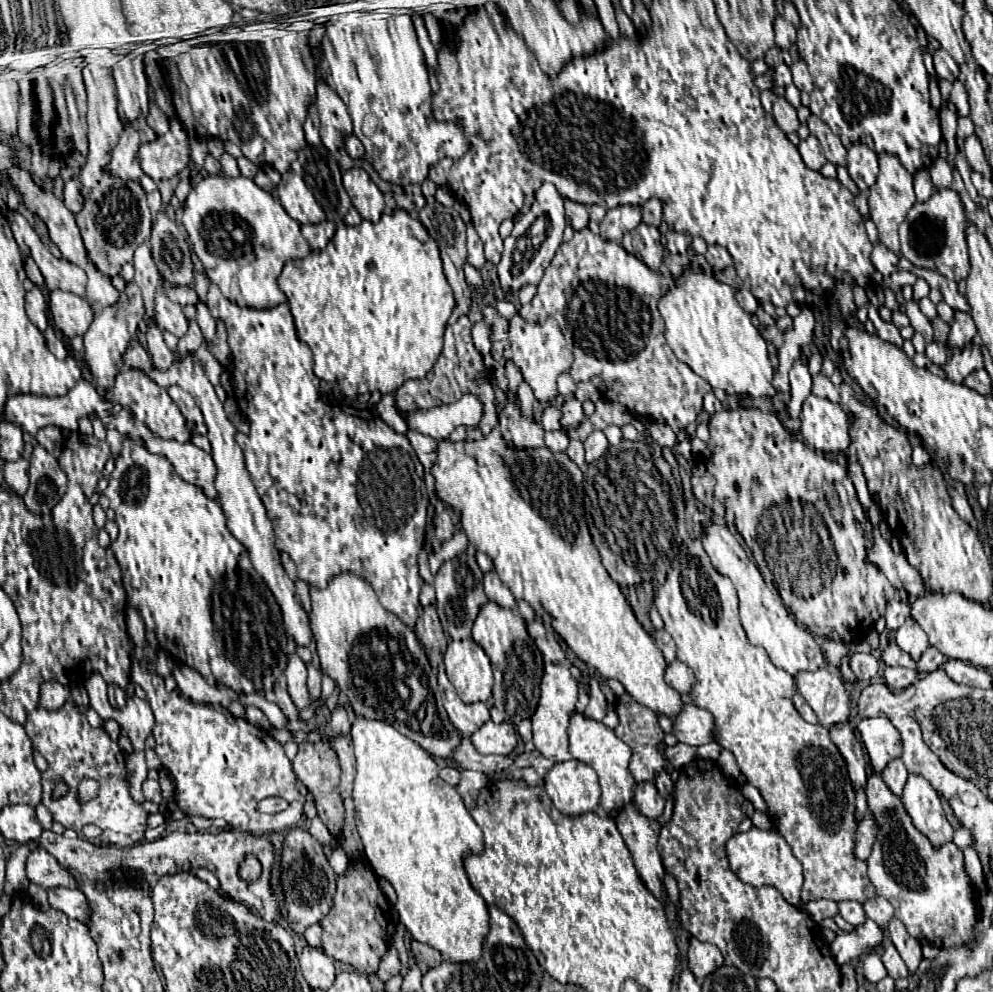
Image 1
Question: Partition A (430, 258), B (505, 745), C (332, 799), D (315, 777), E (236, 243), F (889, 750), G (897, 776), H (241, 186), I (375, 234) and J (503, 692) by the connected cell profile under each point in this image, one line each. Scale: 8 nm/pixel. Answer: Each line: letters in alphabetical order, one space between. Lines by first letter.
A I
B
C D
E H
F
G
J

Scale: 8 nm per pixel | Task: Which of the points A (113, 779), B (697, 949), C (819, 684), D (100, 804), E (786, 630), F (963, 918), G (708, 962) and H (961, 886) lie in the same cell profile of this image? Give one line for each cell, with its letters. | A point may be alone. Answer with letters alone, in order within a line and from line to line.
A D
B G
C
E
F H

